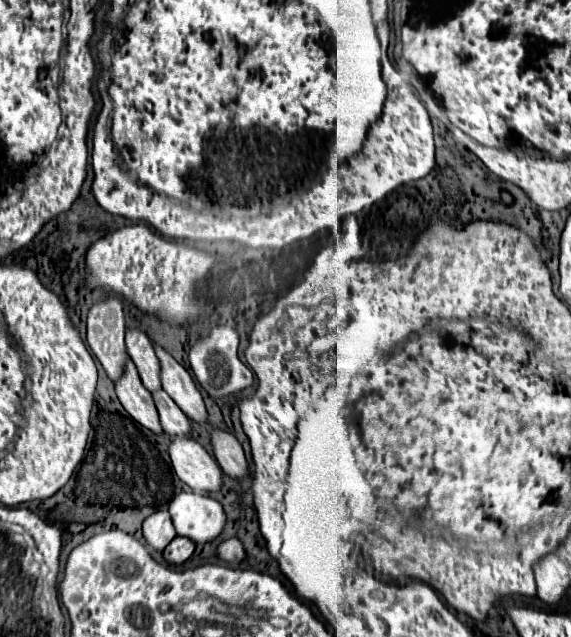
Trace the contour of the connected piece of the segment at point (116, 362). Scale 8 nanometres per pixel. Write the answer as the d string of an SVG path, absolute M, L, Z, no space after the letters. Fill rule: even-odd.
M108 295L90 307L86 341L112 381L122 375L122 367L128 357L124 329L124 307L118 295Z

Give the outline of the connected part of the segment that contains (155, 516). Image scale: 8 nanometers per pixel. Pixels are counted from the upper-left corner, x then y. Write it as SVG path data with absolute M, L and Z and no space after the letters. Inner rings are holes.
M156 511L150 517L146 517L142 523L142 533L144 533L146 543L150 547L154 547L156 551L162 551L168 545L168 541L172 541L172 537L176 537L168 511Z

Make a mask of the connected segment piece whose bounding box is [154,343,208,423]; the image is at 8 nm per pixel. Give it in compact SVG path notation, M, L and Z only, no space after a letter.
M154 343L156 357L160 359L160 381L162 389L174 399L174 403L194 421L206 423L206 407L200 391L196 389L190 373L160 345Z

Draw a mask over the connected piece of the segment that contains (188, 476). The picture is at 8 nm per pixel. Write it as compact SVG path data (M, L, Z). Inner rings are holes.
M176 437L170 443L168 453L178 479L192 491L210 493L220 489L222 469L198 441L190 437Z

